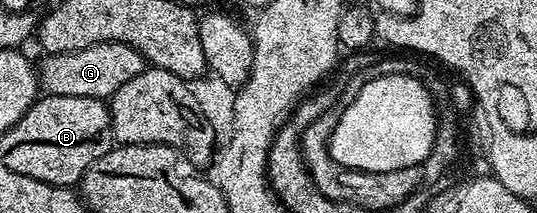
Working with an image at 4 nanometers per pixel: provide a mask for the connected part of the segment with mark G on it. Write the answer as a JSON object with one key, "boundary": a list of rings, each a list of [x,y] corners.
{"boundary":[[[105,40],[87,48],[64,54],[50,54],[46,61],[37,65],[38,82],[43,93],[51,96],[71,96],[72,98],[96,98],[109,101],[110,97],[124,86],[124,82],[132,82],[136,74],[140,74],[148,66],[141,54],[124,42]]]}

